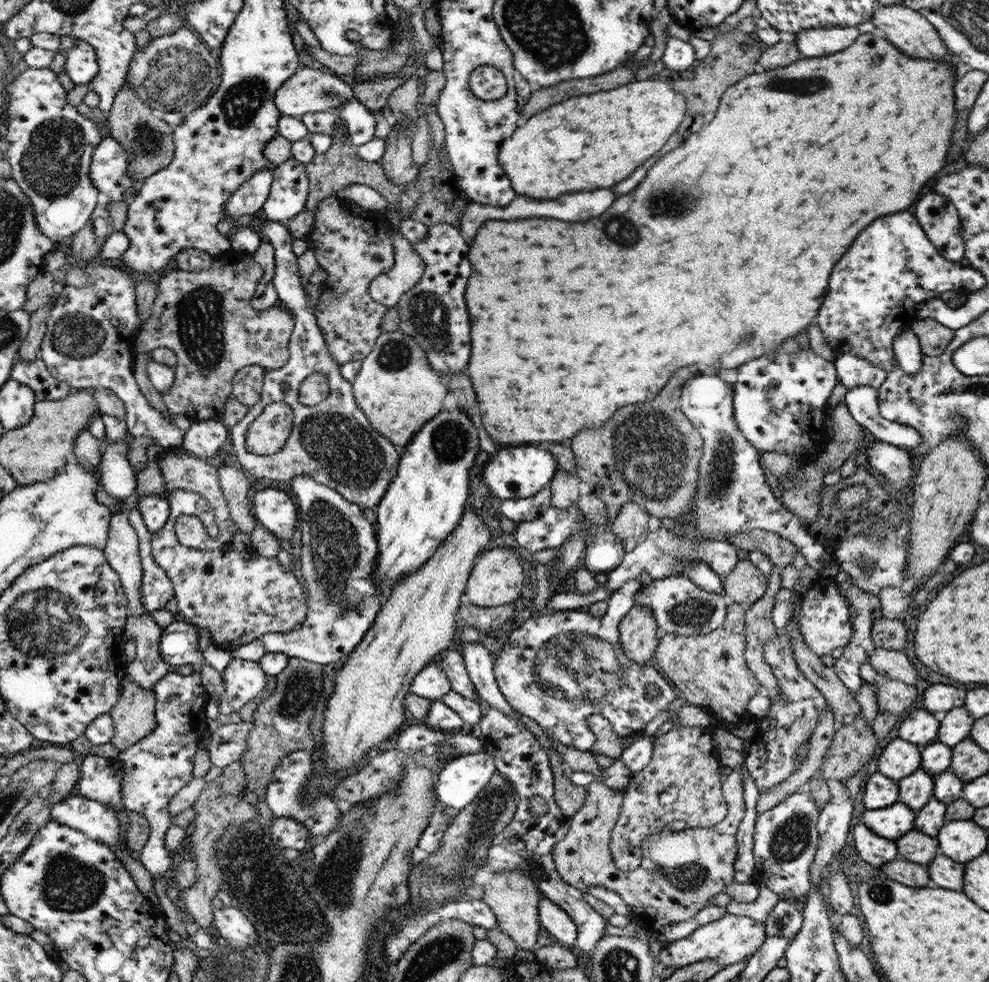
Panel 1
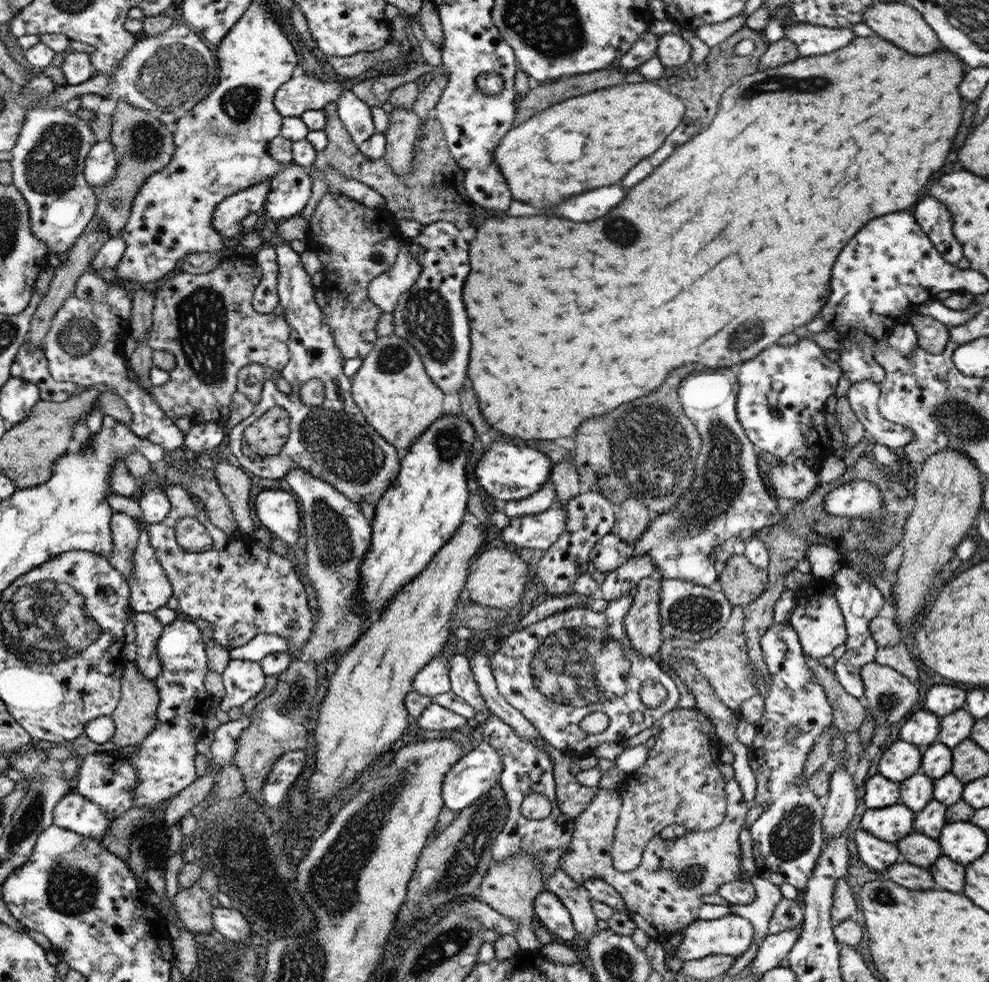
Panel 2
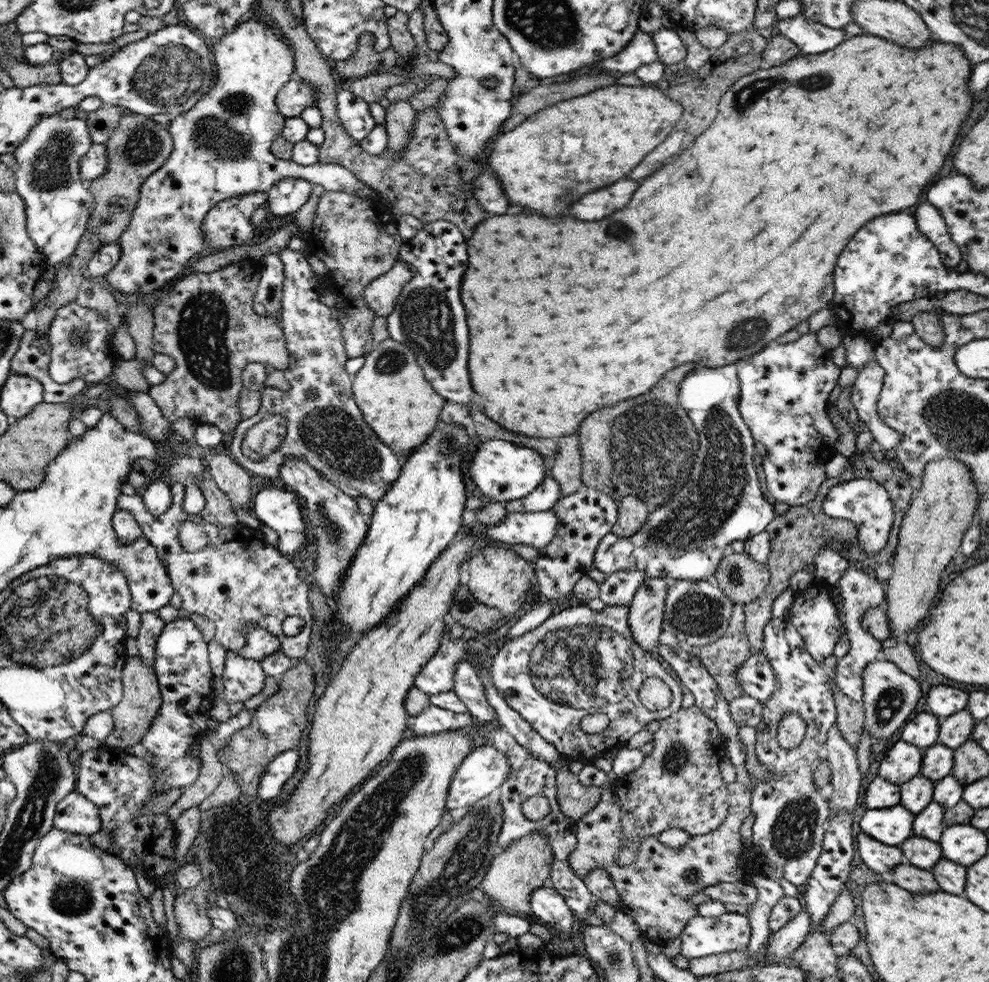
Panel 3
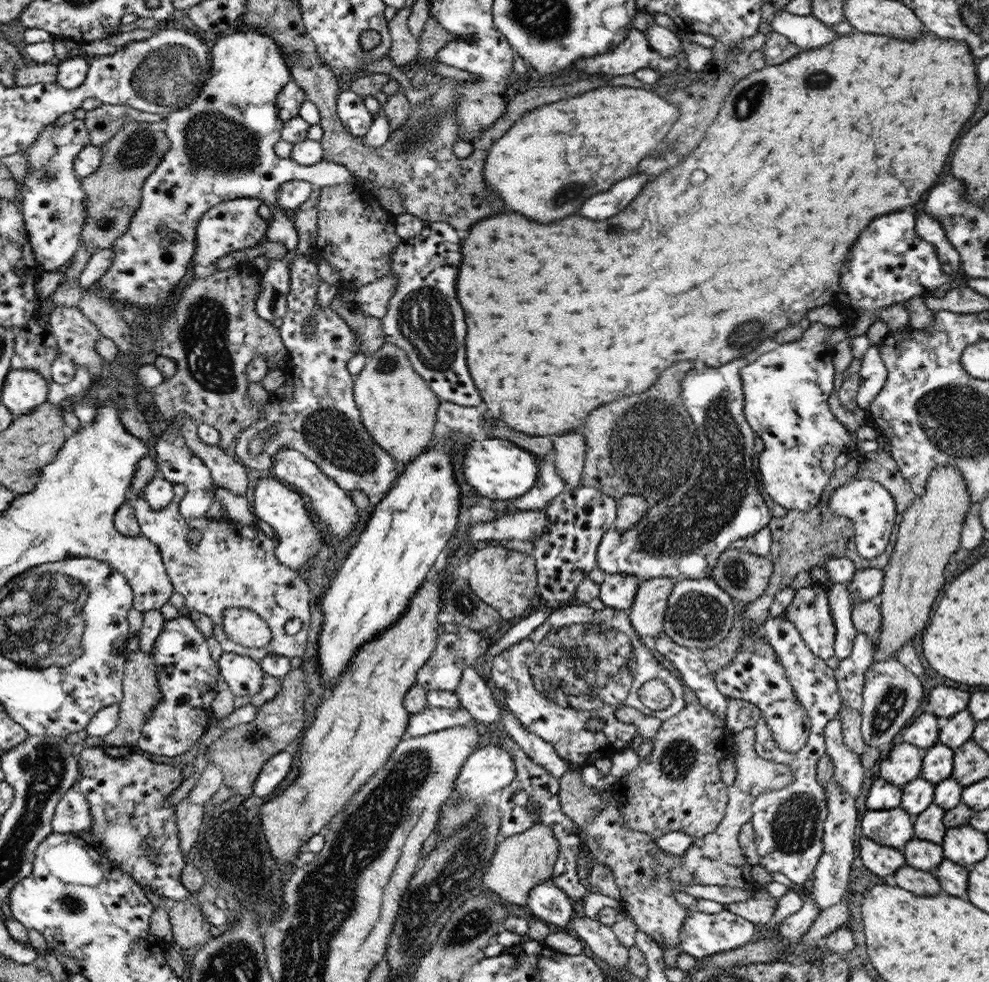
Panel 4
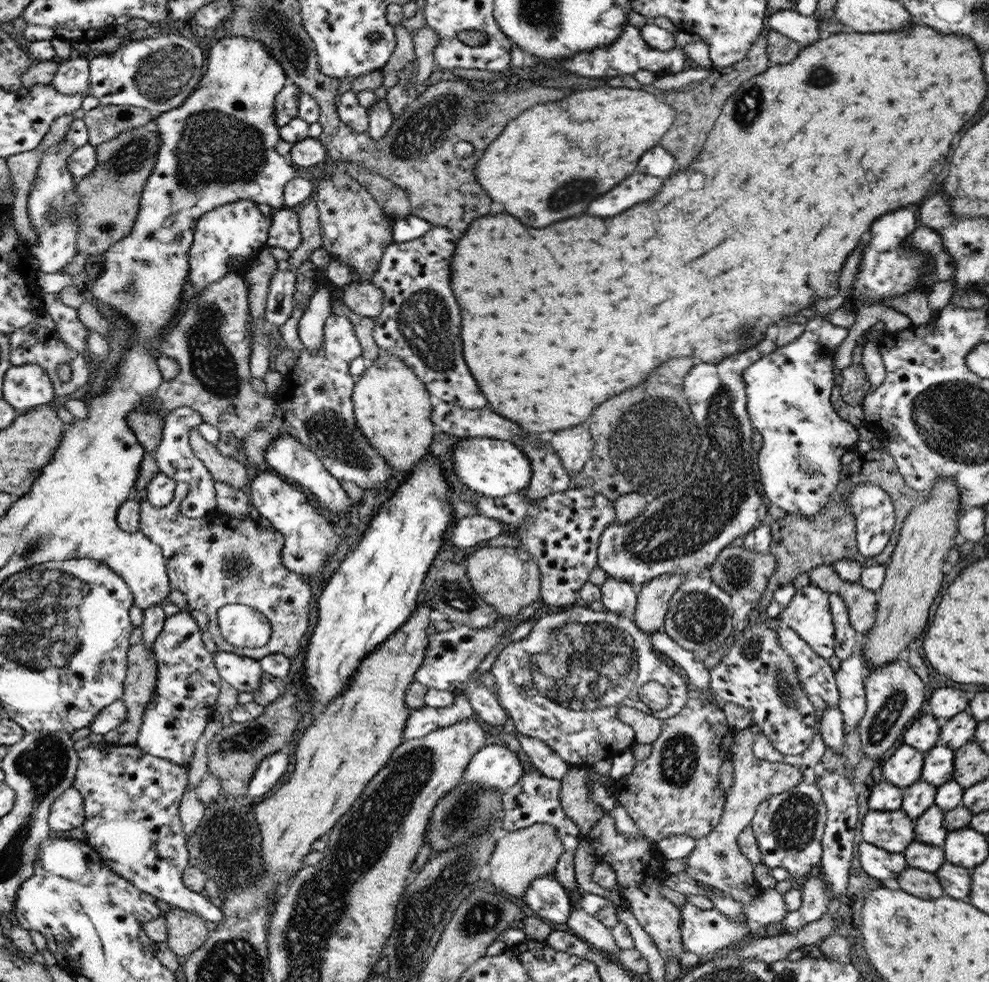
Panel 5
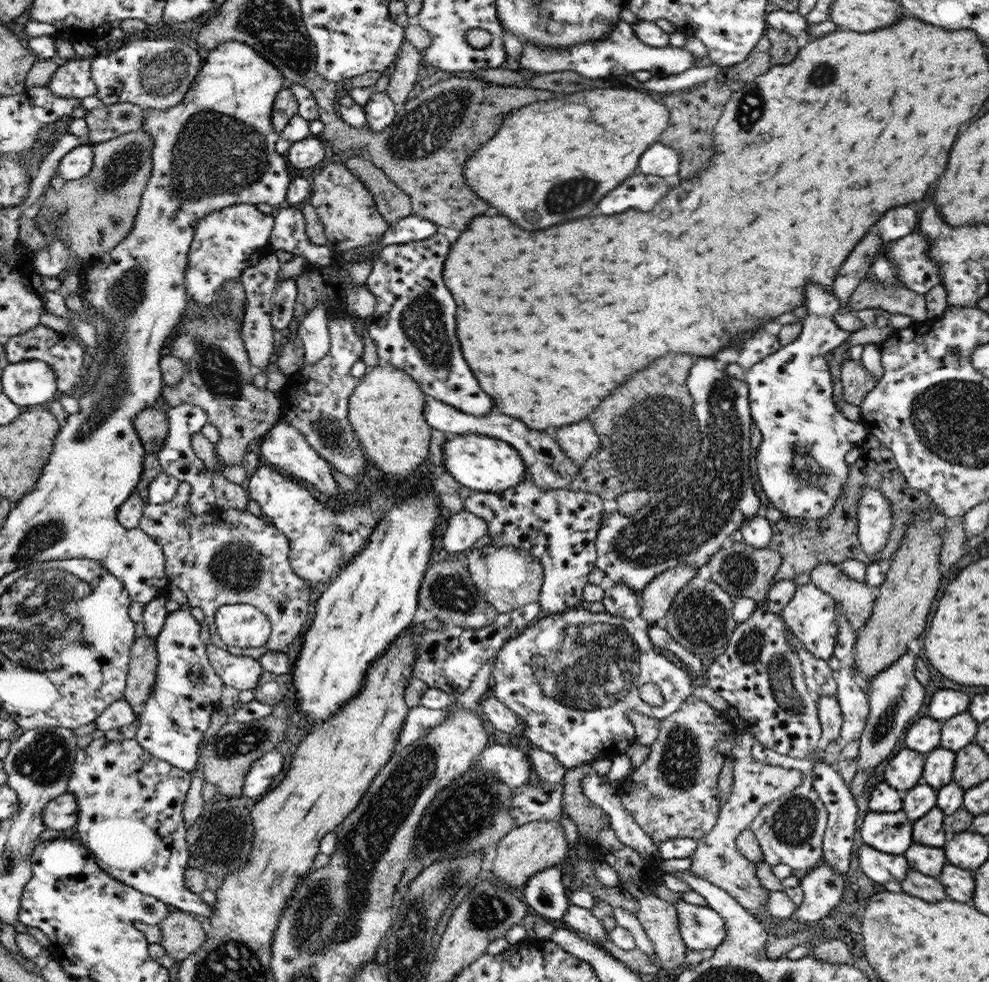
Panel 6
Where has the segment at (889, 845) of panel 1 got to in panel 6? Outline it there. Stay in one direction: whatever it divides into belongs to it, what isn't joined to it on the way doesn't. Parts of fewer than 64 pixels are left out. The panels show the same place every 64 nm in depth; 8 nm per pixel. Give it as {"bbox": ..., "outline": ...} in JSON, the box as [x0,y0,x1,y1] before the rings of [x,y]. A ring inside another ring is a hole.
{"bbox":[858,843,910,884],"outline":[[[864,843],[860,846],[858,854],[860,855],[858,857],[859,867],[870,880],[878,884],[902,882],[906,872],[910,870],[906,857],[903,855],[888,855]]]}

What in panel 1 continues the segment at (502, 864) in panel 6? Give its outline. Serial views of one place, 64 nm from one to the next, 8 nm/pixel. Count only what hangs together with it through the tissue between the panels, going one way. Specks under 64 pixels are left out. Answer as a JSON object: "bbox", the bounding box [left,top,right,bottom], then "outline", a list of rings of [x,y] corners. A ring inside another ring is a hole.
{"bbox":[482,870,542,950],"outline":[[[504,870],[492,874],[490,882],[482,886],[482,899],[488,904],[496,918],[497,925],[504,934],[508,934],[518,949],[535,950],[538,947],[538,932],[542,929],[539,922],[538,906],[540,890],[536,888],[534,880],[522,874],[522,870]]]}

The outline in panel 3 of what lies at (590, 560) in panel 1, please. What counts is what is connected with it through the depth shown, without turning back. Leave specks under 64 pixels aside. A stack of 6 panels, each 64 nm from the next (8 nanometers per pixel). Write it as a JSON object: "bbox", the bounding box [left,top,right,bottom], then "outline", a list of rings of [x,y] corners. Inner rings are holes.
{"bbox":[593,363,776,582],"outline":[[[734,363],[718,368],[698,366],[682,379],[678,400],[699,436],[699,449],[694,457],[689,480],[670,500],[650,510],[648,520],[636,534],[628,538],[620,538],[610,532],[603,536],[594,553],[593,569],[598,569],[605,576],[626,569],[645,570],[647,577],[670,582],[713,580],[726,545],[734,540],[745,541],[751,536],[756,536],[756,533],[764,531],[774,520],[776,516],[774,505],[764,496],[760,487],[760,478],[758,478],[760,474],[754,467],[756,441],[748,426],[743,422],[740,408],[738,408],[740,391],[738,370]],[[730,514],[738,514],[742,518],[752,518],[752,520],[726,520],[726,518],[732,518]]]}

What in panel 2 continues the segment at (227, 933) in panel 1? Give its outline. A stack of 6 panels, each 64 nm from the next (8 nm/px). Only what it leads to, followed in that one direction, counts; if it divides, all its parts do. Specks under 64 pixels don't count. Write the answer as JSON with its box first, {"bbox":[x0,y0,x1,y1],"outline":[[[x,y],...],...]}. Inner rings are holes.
{"bbox":[214,907,252,944],"outline":[[[235,907],[214,909],[214,930],[232,944],[246,943],[252,932],[248,920]]]}

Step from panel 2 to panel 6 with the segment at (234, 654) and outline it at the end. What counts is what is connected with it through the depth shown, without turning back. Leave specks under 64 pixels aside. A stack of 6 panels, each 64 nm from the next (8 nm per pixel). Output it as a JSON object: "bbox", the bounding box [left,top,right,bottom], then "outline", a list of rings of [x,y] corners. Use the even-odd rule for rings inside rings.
{"bbox":[215,604,272,648],"outline":[[[225,604],[215,611],[220,638],[229,647],[260,648],[272,633],[271,621],[255,606]]]}

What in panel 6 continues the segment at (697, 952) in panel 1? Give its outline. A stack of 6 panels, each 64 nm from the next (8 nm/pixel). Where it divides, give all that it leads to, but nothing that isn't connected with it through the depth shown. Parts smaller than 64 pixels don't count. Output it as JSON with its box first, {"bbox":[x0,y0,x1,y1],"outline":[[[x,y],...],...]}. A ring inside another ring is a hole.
{"bbox":[674,900,726,954],"outline":[[[679,900],[674,905],[679,914],[679,929],[687,950],[709,954],[726,940],[724,920],[708,906],[697,906]]]}

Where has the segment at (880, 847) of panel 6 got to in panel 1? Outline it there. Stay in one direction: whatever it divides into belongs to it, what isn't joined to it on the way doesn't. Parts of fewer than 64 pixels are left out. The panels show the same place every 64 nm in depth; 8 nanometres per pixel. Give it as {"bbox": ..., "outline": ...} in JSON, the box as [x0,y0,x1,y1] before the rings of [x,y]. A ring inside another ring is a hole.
{"bbox":[861,802,916,841],"outline":[[[896,802],[887,808],[867,810],[861,820],[877,836],[896,841],[904,834],[914,830],[916,812],[902,802]]]}

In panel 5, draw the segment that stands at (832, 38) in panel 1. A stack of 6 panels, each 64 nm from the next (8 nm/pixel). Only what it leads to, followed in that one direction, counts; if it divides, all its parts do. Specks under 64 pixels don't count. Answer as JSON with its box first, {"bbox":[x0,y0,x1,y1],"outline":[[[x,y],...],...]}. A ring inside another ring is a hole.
{"bbox":[766,9,827,47],"outline":[[[795,9],[779,10],[766,19],[770,30],[782,33],[804,47],[827,36],[820,31],[819,21],[812,16],[802,16]]]}

